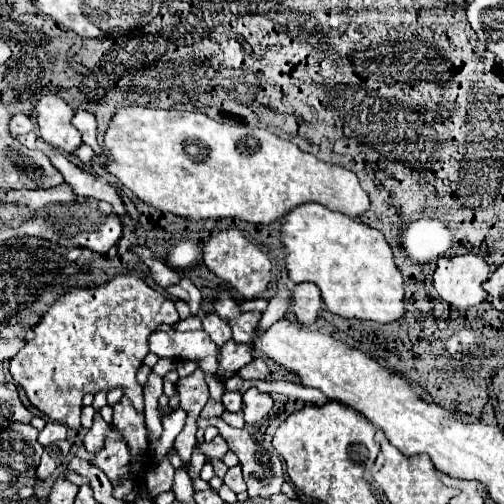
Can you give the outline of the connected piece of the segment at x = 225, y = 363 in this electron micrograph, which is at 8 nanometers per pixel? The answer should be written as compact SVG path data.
M229 340L227 344L221 346L219 350L219 368L217 368L217 378L227 380L235 376L243 366L247 366L253 360L253 352L249 344L235 344Z

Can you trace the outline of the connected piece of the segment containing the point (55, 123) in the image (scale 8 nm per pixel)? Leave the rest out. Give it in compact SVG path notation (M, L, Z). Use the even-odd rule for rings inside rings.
M47 94L39 100L35 110L37 110L39 132L45 142L63 150L65 154L73 154L83 144L81 134L71 124L73 110L63 102L63 98Z

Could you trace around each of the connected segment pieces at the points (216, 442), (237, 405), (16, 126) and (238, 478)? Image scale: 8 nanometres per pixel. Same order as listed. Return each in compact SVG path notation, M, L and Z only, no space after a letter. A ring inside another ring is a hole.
M216 436L211 442L199 442L196 444L196 447L203 453L205 456L211 456L211 458L223 458L227 454L227 444L221 436Z
M225 390L225 394L223 394L223 404L225 404L225 410L229 410L229 412L239 412L239 410L241 410L241 394L239 394L239 392L229 392L229 390Z
M15 114L11 116L11 122L9 122L9 128L11 128L11 134L27 134L31 132L35 126L31 122L31 118L27 114Z
M239 464L227 470L227 474L225 474L223 482L225 482L225 484L227 484L235 494L239 494L239 492L245 492L245 490L247 490L245 480L243 480L243 476L241 476L241 466L239 466Z

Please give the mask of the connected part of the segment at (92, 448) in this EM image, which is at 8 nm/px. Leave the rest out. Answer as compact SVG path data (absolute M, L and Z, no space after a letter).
M95 414L95 418L93 418L93 426L91 426L91 430L87 432L87 436L85 436L85 440L83 440L83 446L87 448L87 452L97 452L97 450L101 450L103 448L103 440L105 440L105 434L109 432L109 424L101 418L101 414Z

